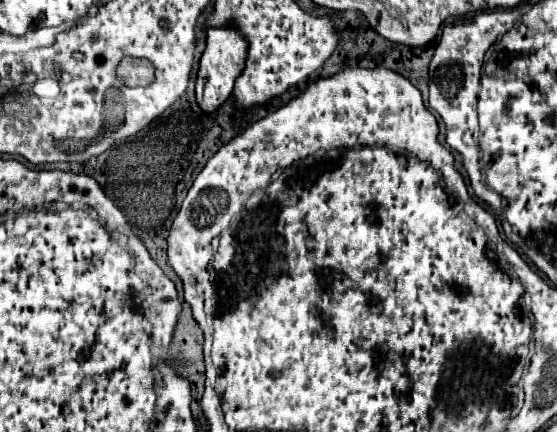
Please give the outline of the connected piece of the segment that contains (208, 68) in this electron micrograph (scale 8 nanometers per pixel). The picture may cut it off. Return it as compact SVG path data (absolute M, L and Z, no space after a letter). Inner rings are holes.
M211 28L207 32L207 48L201 56L199 76L197 76L197 84L195 84L197 104L205 114L213 114L231 96L233 84L245 66L245 56L247 56L247 42L243 40L243 36L237 30Z

